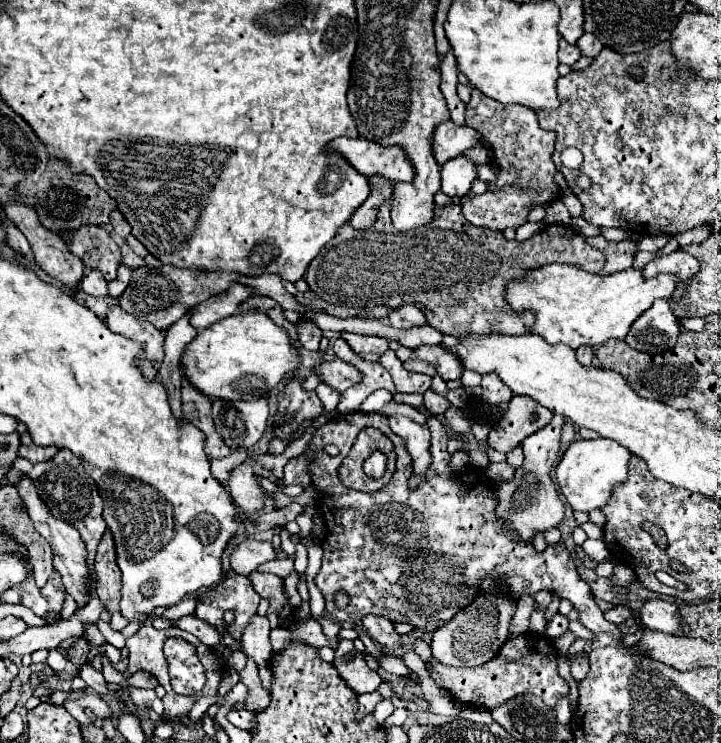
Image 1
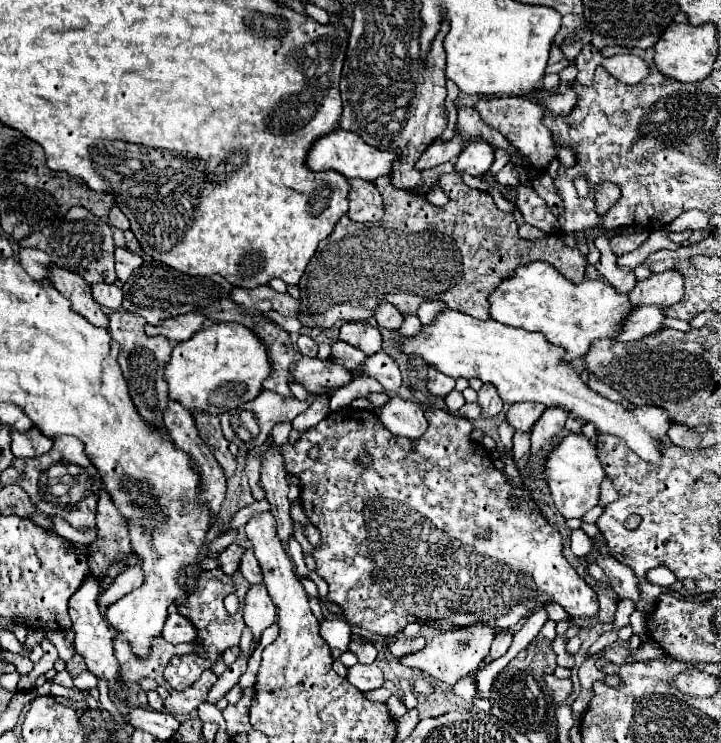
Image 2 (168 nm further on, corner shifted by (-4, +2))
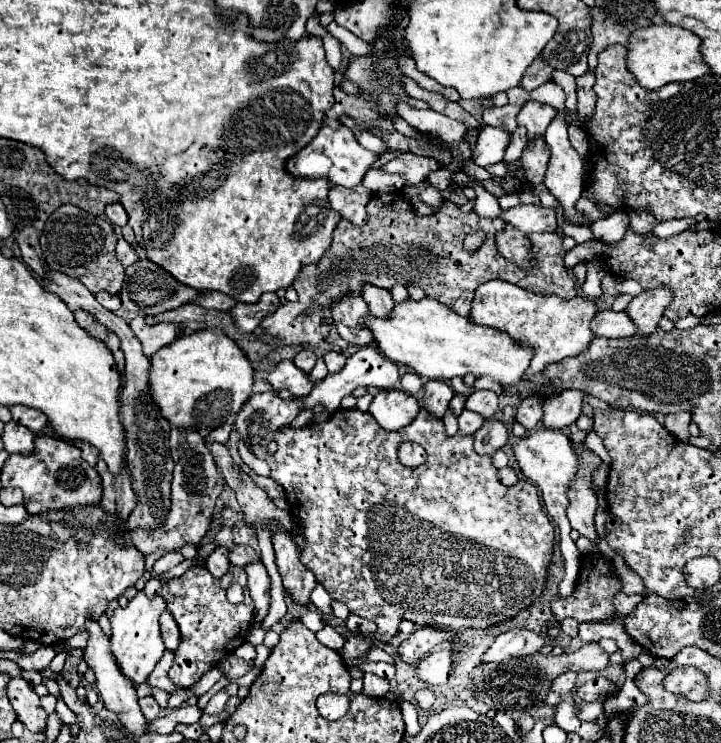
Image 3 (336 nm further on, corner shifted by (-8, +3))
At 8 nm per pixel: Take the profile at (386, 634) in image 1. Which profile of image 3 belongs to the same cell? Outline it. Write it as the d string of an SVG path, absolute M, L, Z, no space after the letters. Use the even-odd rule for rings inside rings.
M420 628L410 634L400 646L398 654L406 664L418 664L426 654L430 654L442 642L454 642L458 636L452 630L438 630L438 628Z

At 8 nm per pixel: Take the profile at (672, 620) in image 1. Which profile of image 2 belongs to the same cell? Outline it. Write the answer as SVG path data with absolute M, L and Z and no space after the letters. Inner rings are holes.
M594 549L586 555L590 563L598 563L606 577L608 577L608 587L620 597L620 599L632 599L634 603L640 601L640 585L634 569L630 569L624 563L618 563L614 557L602 557Z

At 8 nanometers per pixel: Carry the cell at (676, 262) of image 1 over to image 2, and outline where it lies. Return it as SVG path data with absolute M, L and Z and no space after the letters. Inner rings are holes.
M662 271L652 273L648 279L638 281L636 287L630 291L630 301L638 305L658 303L660 307L668 307L678 303L684 295L684 277L678 271Z

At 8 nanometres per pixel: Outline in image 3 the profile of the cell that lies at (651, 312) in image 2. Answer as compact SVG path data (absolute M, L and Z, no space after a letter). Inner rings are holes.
M602 310L590 322L590 330L596 336L604 336L604 338L624 338L634 334L634 324L630 322L626 312Z

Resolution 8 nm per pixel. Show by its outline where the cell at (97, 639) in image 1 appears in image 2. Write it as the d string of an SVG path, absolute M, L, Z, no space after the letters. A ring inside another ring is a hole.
M88 573L86 579L82 581L82 587L70 597L70 617L72 617L72 627L76 631L76 641L74 647L76 651L84 657L88 671L92 671L96 677L104 677L110 683L110 689L114 691L114 695L122 701L126 701L126 693L118 691L118 661L114 659L114 649L112 649L112 631L104 619L104 615L100 613L98 605L96 605L96 597L100 593L98 581L94 573Z

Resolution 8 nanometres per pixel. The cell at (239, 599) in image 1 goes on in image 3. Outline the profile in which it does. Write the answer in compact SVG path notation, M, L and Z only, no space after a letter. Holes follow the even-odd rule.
M204 566L192 568L180 578L166 582L157 592L165 598L168 612L174 616L180 628L180 644L174 650L174 664L168 672L172 684L190 688L196 684L210 668L220 664L224 656L232 654L240 644L246 642L250 626L254 622L253 602L247 588L247 575L244 568L232 566L224 578L216 580ZM230 582L244 586L244 602L230 604L226 600L226 588Z

